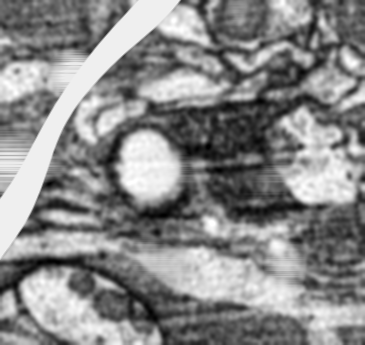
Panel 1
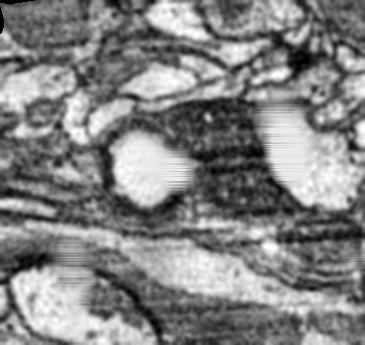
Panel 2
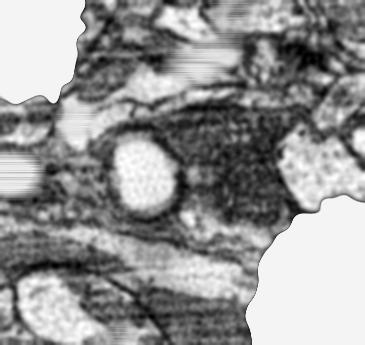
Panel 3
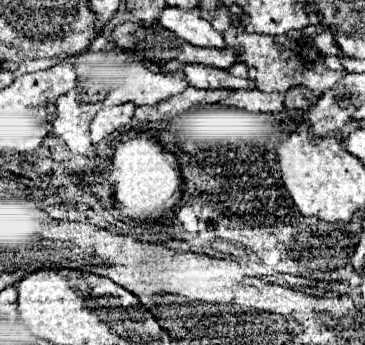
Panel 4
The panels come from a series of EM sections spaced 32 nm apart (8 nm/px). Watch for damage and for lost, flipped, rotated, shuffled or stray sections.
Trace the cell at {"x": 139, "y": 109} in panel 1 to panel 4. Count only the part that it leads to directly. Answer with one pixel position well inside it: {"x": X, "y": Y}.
{"x": 109, "y": 121}

